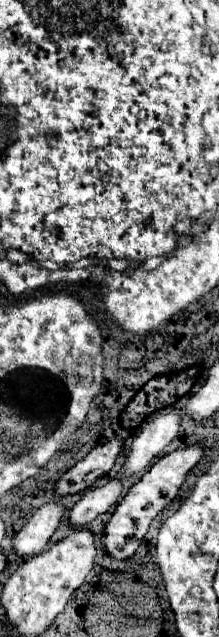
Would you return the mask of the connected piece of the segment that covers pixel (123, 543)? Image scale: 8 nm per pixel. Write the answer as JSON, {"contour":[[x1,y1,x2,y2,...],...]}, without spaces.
{"contour":[[195,444,195,446,189,446,189,448,181,448,181,450,175,450,171,454,167,454,165,458,157,460,147,472,145,476,131,486,129,494,117,504,115,512,111,514,109,522,103,526,103,538,101,538,101,544,103,544,103,550,115,558,115,560,127,560,131,558,141,540,145,538,147,530,149,530,149,524,153,522,153,518,177,496,187,472,199,462,203,454,203,446,201,444]]}

